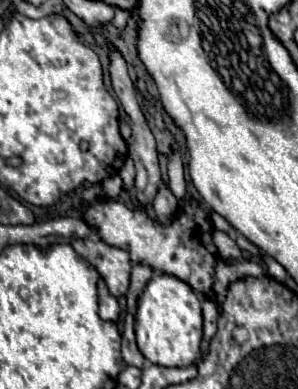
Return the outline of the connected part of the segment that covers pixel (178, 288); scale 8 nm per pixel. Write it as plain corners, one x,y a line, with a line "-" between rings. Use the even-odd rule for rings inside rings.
154,274
138,298
138,308
134,314
136,344
146,360
158,366
190,366
198,360
200,340
202,340
202,310
200,300
194,290
166,274

